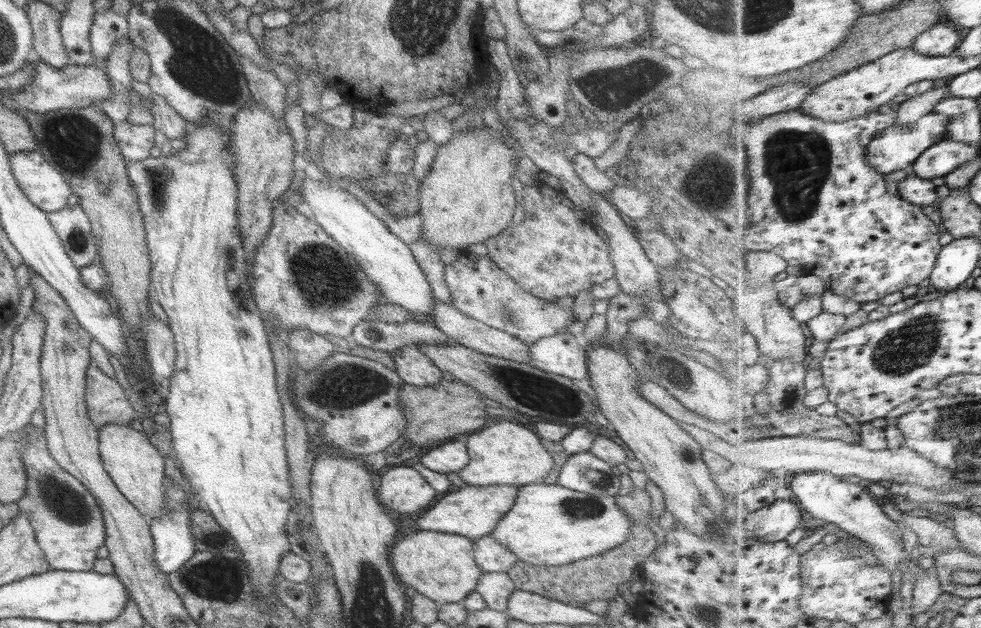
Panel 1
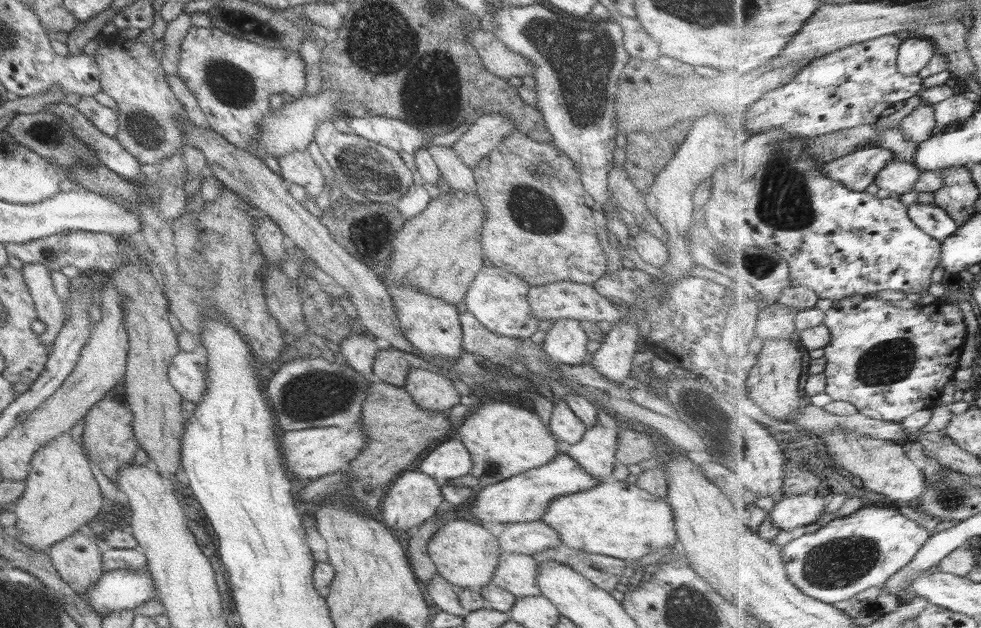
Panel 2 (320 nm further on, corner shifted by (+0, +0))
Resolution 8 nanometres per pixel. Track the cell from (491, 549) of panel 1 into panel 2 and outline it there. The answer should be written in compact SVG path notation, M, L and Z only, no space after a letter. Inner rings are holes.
M541 521L505 523L496 539L503 554L528 556L560 544L559 535Z

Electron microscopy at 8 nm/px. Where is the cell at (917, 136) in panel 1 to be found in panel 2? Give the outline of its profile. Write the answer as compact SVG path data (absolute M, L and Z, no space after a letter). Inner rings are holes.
M864 146L863 148L858 148L851 154L836 158L831 162L825 163L822 166L822 174L831 180L836 180L837 182L842 182L847 188L855 192L863 192L867 190L867 186L871 186L876 179L877 173L885 168L891 161L895 161L894 152L887 148Z

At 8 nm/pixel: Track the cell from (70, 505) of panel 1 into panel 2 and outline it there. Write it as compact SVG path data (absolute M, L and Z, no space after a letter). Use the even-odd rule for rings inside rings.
M76 530L49 547L49 562L60 580L80 597L101 576L100 550L103 545L92 534Z

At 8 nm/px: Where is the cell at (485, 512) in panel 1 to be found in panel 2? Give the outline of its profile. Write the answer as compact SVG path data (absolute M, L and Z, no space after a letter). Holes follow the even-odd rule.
M556 454L556 456L538 468L533 468L522 474L510 476L496 484L485 485L474 496L473 504L469 505L469 512L475 524L487 522L524 523L539 521L553 499L573 493L587 491L597 484L595 477L585 474L579 464L575 464L569 456Z

